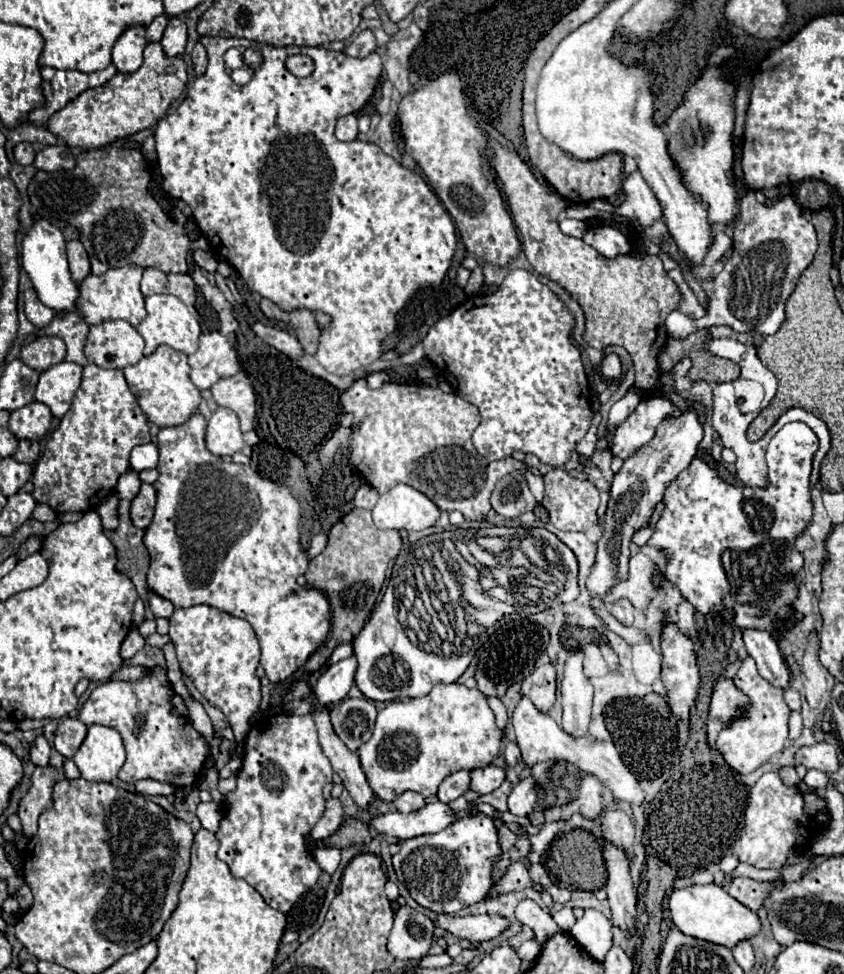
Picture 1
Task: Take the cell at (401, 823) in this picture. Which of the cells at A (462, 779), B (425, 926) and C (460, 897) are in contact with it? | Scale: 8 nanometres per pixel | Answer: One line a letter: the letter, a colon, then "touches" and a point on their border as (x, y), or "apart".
A: touches (441, 801)
B: apart
C: touches (431, 833)

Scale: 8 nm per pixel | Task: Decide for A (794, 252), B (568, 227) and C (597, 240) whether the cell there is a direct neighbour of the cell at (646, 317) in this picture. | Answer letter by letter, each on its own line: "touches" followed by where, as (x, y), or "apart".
A: touches (665, 321)
B: touches (566, 234)
C: touches (601, 253)

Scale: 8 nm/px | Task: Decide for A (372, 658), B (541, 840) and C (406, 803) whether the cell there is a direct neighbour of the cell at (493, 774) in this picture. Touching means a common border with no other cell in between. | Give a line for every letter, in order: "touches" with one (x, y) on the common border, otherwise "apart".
A: apart
B: apart
C: apart

